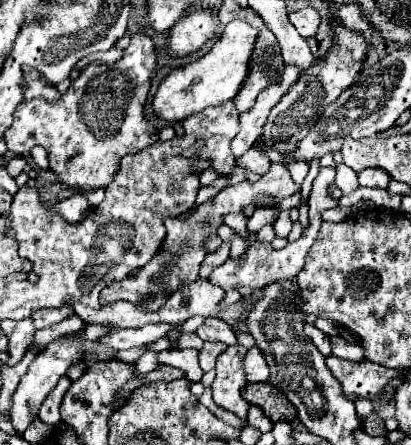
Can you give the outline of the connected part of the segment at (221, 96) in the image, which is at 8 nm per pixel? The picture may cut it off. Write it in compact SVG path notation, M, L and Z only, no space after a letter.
M234 20L226 26L224 34L216 40L214 48L198 58L196 62L190 62L184 68L174 70L158 88L152 108L154 114L162 116L166 122L176 124L182 122L184 118L188 118L194 112L202 112L208 106L216 106L226 102L228 98L232 100L238 90L242 88L248 72L250 72L250 58L252 58L252 50L258 38L258 30L252 28L250 24L242 22L242 20Z

